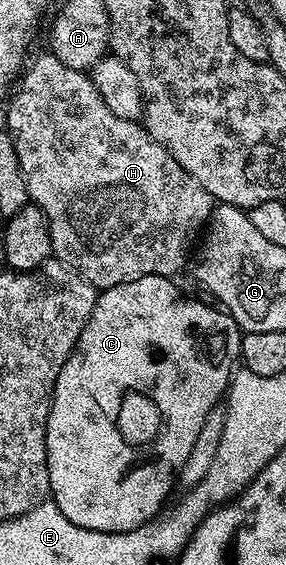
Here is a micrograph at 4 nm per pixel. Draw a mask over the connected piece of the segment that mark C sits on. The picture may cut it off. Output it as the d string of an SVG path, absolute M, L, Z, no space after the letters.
M140 276L136 280L128 280L124 284L116 284L112 288L101 291L94 299L94 307L88 316L88 320L84 324L84 328L80 332L78 343L74 345L74 351L68 356L64 368L60 368L60 376L56 380L54 399L50 405L50 415L48 416L48 424L46 425L46 459L48 460L48 476L50 477L50 498L60 508L60 512L64 512L64 516L68 516L68 520L72 520L72 524L76 524L80 528L88 528L96 532L108 532L109 534L123 534L129 530L135 530L141 526L145 526L148 522L155 521L155 519L159 517L160 511L163 509L161 506L165 502L166 497L169 496L170 489L176 486L176 479L181 472L181 466L188 458L188 454L192 449L192 444L195 443L196 436L199 435L200 428L203 427L204 420L208 417L208 412L212 412L214 406L219 405L220 399L227 393L228 383L242 353L243 331L238 329L236 320L231 314L227 314L225 309L219 308L217 305L214 305L215 307L209 306L206 302L197 302L194 298L185 298L185 296L173 286L174 284L175 283L169 278L161 278L160 276Z

